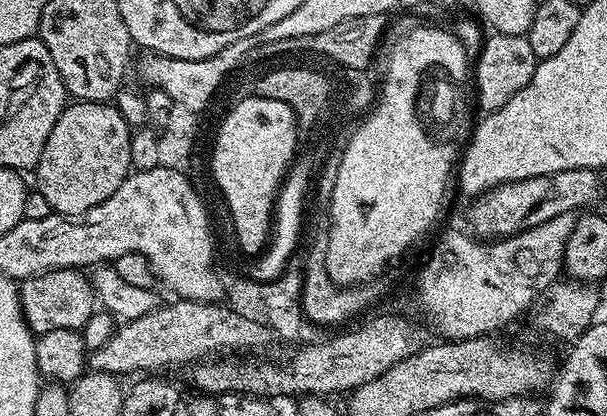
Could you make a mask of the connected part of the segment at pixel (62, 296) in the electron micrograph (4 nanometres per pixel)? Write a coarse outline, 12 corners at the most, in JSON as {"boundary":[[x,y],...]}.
{"boundary":[[51,269],[18,292],[36,335],[83,330],[98,309],[89,274]]}

